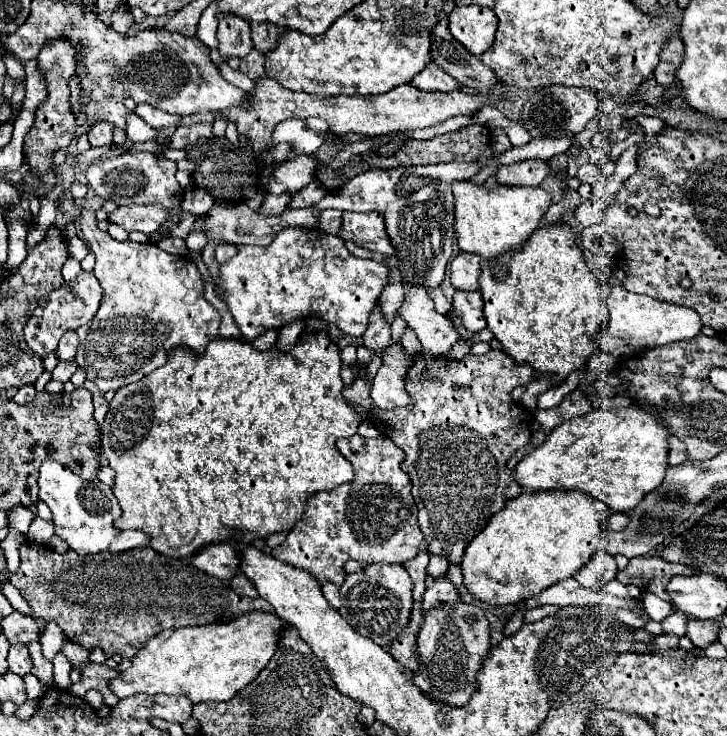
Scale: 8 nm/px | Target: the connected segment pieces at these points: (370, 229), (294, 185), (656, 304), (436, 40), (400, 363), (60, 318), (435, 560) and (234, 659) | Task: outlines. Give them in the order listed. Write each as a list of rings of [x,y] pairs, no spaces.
[[[343,213],[341,237],[369,251],[395,255],[395,247],[391,247],[391,239],[387,239],[383,227],[383,215],[379,213]]]
[[[297,155],[289,161],[283,161],[275,165],[275,173],[269,179],[269,193],[271,195],[283,195],[283,193],[297,193],[307,183],[313,181],[313,171],[317,163],[307,155]]]
[[[613,285],[613,291],[607,297],[607,307],[611,313],[611,319],[605,329],[607,335],[621,337],[637,349],[651,349],[651,347],[661,347],[681,339],[693,339],[695,335],[701,333],[701,327],[703,327],[695,309],[667,303],[667,301],[655,301],[647,295],[629,293],[621,285]]]
[[[441,19],[437,23],[431,41],[433,61],[451,77],[455,77],[461,85],[471,87],[477,93],[489,93],[495,87],[495,73],[487,69],[479,57],[471,55],[463,45],[457,43],[457,39],[447,29],[447,19]]]
[[[389,347],[383,353],[383,365],[371,385],[371,399],[375,407],[393,409],[409,405],[409,395],[403,383],[403,375],[407,373],[407,369],[409,361],[403,347]]]
[[[81,271],[73,281],[63,283],[55,291],[41,297],[37,307],[31,313],[29,321],[25,323],[25,343],[29,345],[29,349],[39,357],[53,353],[57,349],[57,343],[63,337],[63,333],[73,331],[73,329],[89,323],[95,317],[99,303],[101,303],[101,293],[103,291],[101,291],[95,275]]]
[[[431,555],[431,561],[427,565],[427,575],[431,579],[437,579],[437,577],[443,577],[449,569],[449,561],[445,557],[439,557],[439,555]]]
[[[253,611],[231,623],[161,631],[159,635],[149,639],[145,647],[133,657],[131,667],[111,679],[107,685],[119,699],[137,693],[185,693],[191,703],[229,701],[269,663],[273,651],[277,649],[283,625],[285,623],[279,617],[275,619],[275,615]]]

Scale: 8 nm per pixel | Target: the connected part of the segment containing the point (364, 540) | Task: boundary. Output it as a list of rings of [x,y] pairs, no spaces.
[[[359,435],[345,437],[337,441],[337,449],[353,465],[355,469],[353,481],[327,493],[315,493],[307,503],[303,519],[289,531],[287,539],[271,551],[275,559],[291,567],[305,569],[321,585],[329,581],[335,585],[341,585],[345,579],[345,563],[349,559],[355,559],[363,565],[365,563],[399,563],[401,565],[413,559],[417,553],[427,551],[427,543],[417,525],[417,507],[411,497],[411,483],[407,473],[401,469],[401,463],[405,459],[403,449],[399,449],[385,435],[379,435],[377,439],[365,439]]]

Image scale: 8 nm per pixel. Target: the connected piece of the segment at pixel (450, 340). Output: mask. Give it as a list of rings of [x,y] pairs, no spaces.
[[[403,283],[403,291],[405,301],[401,307],[401,317],[417,333],[423,345],[423,355],[445,357],[457,341],[459,333],[453,329],[445,315],[439,315],[433,309],[433,301],[427,295],[425,287],[415,287],[415,283]]]

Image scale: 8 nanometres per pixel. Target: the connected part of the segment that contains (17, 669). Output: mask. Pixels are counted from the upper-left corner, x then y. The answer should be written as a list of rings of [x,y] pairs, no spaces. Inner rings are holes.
[[[11,645],[9,649],[9,655],[7,655],[7,661],[9,661],[9,671],[11,673],[17,673],[17,675],[25,675],[31,671],[31,659],[29,659],[29,651],[27,647],[23,645]]]

